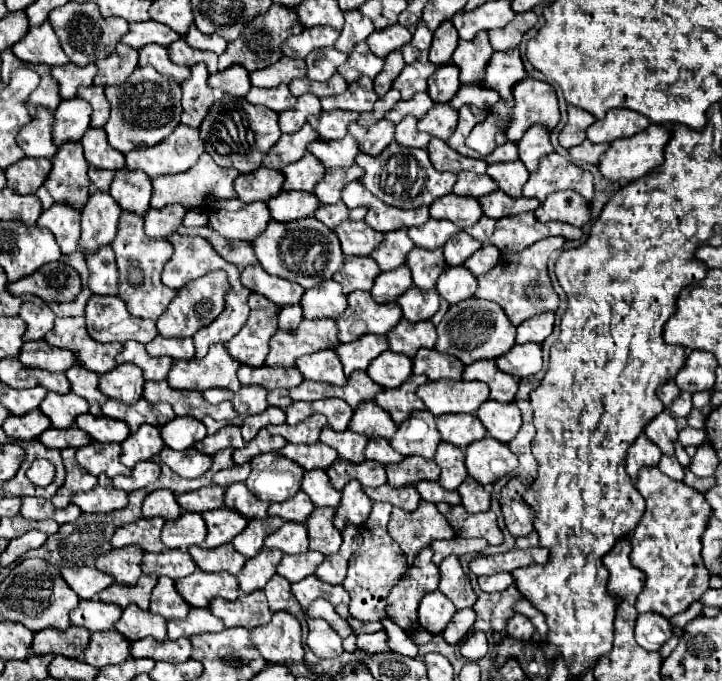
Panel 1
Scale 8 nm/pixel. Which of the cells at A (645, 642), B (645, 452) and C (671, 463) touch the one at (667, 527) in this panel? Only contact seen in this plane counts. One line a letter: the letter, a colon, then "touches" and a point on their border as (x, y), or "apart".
A: touches (654, 613)
B: touches (643, 467)
C: touches (667, 475)

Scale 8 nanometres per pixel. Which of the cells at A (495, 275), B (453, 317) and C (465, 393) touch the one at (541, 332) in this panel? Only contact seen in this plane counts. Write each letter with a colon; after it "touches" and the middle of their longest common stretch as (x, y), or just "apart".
A: touches (535, 315)
B: touches (515, 334)
C: apart

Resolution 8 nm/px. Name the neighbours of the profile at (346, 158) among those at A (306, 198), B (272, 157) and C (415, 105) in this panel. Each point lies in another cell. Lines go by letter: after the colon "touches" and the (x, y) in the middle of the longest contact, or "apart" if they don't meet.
A: apart
B: touches (310, 143)
C: apart

